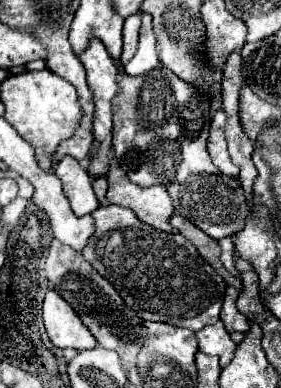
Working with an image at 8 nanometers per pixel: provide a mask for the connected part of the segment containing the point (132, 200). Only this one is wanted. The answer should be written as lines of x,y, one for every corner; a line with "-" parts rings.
112,168
106,178
108,178
106,198
110,200
110,204
130,208
142,222
156,230
172,232
170,218
174,214
174,204
166,188
162,186
140,188
126,178
122,168

